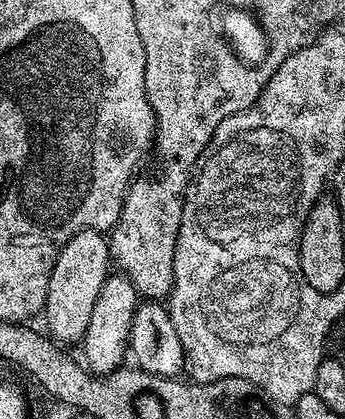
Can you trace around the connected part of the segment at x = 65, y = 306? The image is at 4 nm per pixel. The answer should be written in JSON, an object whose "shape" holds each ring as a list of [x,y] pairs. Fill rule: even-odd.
{"shape":[[[85,229],[72,235],[68,243],[64,243],[60,255],[56,255],[56,263],[48,279],[48,295],[44,310],[46,325],[51,333],[49,336],[55,342],[74,341],[78,343],[85,337],[88,331],[88,319],[92,319],[92,307],[96,307],[100,287],[104,287],[108,270],[111,268],[109,265],[112,265],[110,243],[99,230]]]}

